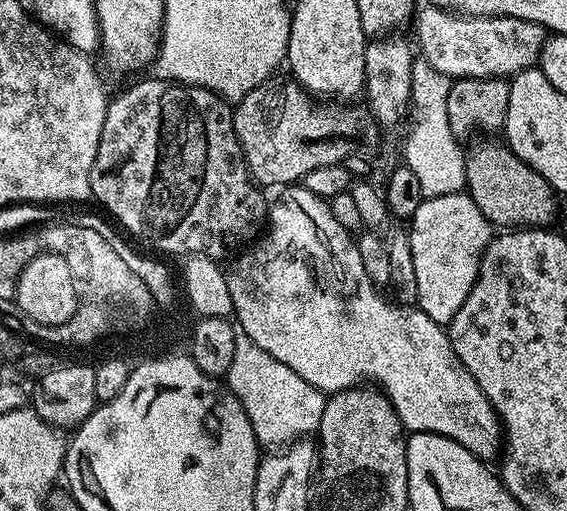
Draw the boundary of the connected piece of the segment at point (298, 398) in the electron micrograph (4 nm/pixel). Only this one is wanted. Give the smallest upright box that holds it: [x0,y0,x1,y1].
[225,327,327,450]

